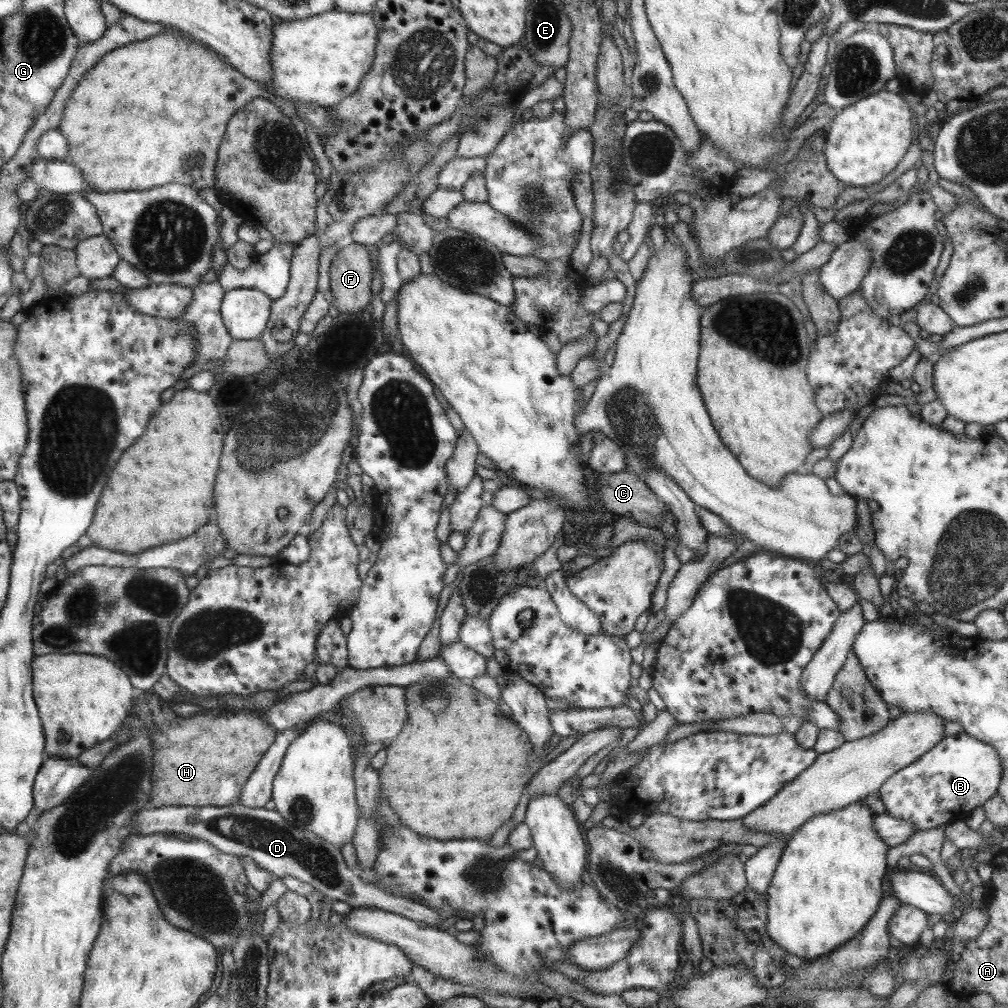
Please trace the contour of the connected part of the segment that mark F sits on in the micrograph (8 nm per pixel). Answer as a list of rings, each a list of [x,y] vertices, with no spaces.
[[[345,241],[333,256],[329,267],[330,304],[340,314],[353,314],[369,304],[372,296],[372,263],[368,248],[352,241]]]

